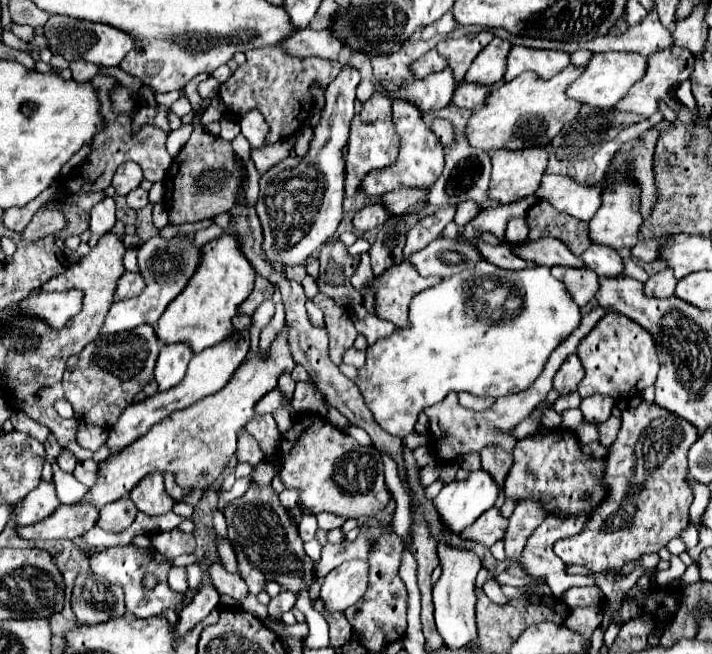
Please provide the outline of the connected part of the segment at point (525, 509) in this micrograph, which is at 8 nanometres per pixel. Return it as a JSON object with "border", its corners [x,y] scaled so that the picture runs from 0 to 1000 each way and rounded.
{"border":[[[732,765],[723,774],[723,783],[715,792],[712,817],[706,823],[709,847],[718,862],[729,862],[732,844],[735,844],[743,820],[751,813],[751,807],[757,807],[757,801],[763,801],[765,792],[768,792],[768,783],[763,783],[763,777],[757,777],[757,771],[751,771],[751,765]]]}

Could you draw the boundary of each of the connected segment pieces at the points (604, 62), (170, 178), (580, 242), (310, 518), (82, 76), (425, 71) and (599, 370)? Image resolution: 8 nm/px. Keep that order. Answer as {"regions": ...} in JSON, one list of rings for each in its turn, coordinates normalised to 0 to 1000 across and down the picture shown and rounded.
{"regions":[[[[844,80],[836,83],[827,98],[822,101],[822,110],[796,135],[796,144],[819,159],[841,162],[841,165],[861,165],[886,135],[886,128],[897,125],[903,119],[903,110],[909,110],[909,86],[895,80]]],[[[277,180],[271,187],[271,205],[251,239],[243,245],[232,272],[229,312],[235,318],[237,339],[246,346],[282,339],[310,324],[324,324],[324,318],[330,318],[330,306],[336,306],[336,287],[341,287],[344,275],[344,248],[324,229],[324,217],[313,214],[310,208],[291,205],[277,190]]],[[[757,306],[743,318],[740,343],[743,343],[743,367],[779,361],[808,391],[816,391],[830,376],[824,339],[808,336],[805,330],[796,330],[796,324],[785,324],[782,318],[774,318],[768,306]]],[[[424,784],[423,797],[419,803],[420,818],[427,829],[434,829],[442,823],[447,801],[441,787]]],[[[105,92],[105,95],[97,98],[97,104],[100,104],[103,119],[105,119],[108,125],[122,125],[122,122],[128,122],[128,119],[139,110],[139,104],[136,104],[133,98],[119,95],[119,92]]],[[[611,73],[603,76],[597,86],[591,86],[588,92],[583,92],[583,95],[577,98],[580,116],[583,116],[586,122],[591,122],[591,119],[597,119],[597,116],[603,116],[603,113],[608,113],[608,110],[617,110],[617,107],[622,107],[622,104],[628,104],[628,89],[625,89],[625,86],[617,86],[617,80],[614,80]]],[[[850,480],[838,498],[813,523],[810,544],[819,557],[822,575],[813,584],[813,606],[847,602],[864,612],[883,609],[917,590],[926,569],[923,538],[914,511],[872,480]]]]}

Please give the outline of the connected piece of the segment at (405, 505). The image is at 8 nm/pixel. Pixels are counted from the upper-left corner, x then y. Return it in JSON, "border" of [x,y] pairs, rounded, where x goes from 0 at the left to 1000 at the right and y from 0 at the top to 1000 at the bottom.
{"border":[[[538,694],[538,706],[541,706],[541,731],[544,731],[544,743],[552,752],[552,761],[558,768],[558,780],[555,789],[549,795],[552,813],[560,813],[560,820],[566,823],[569,832],[574,832],[574,807],[577,807],[577,774],[574,774],[574,758],[569,755],[569,746],[558,728],[555,719],[555,706],[549,706],[549,700],[544,700]]]}

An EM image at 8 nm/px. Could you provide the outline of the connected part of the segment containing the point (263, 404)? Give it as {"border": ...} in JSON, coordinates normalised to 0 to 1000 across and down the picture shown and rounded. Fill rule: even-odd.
{"border":[[[386,593],[381,602],[367,609],[367,615],[361,618],[361,633],[378,633],[378,630],[383,630],[389,624],[400,624],[400,621],[406,621],[406,609],[400,609],[400,602],[392,593]]]}

